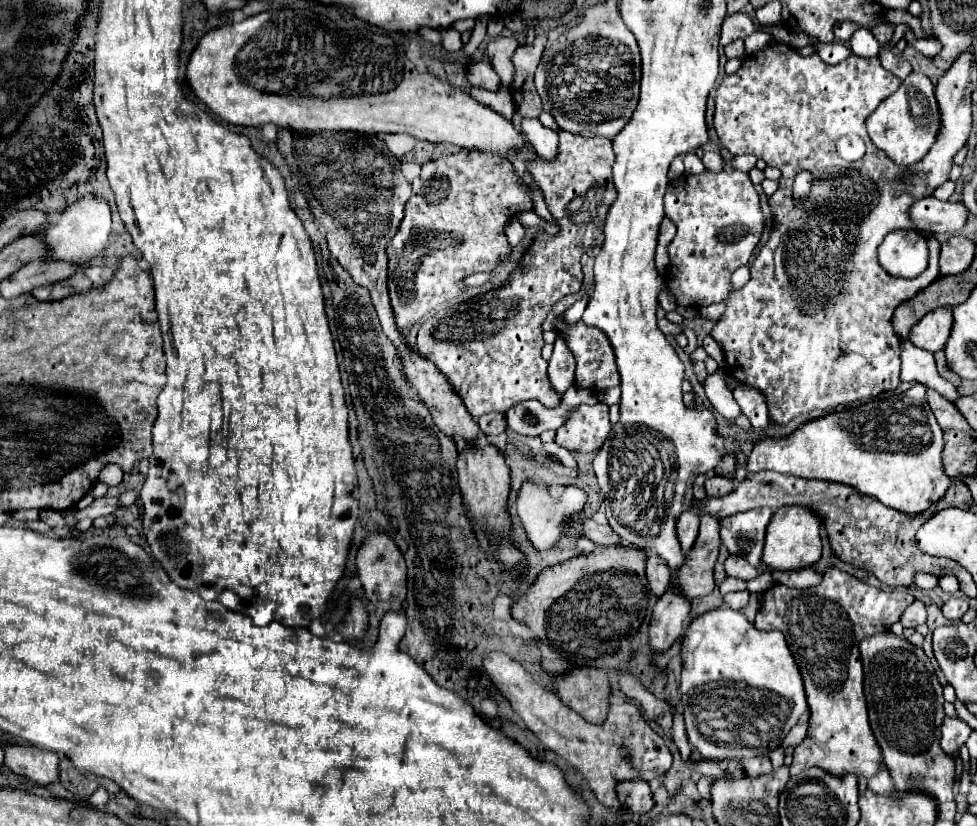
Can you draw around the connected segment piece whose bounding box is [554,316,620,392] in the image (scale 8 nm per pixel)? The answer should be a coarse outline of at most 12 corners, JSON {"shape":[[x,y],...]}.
{"shape":[[582,320],[554,330],[576,358],[576,386],[620,384],[604,332]]}

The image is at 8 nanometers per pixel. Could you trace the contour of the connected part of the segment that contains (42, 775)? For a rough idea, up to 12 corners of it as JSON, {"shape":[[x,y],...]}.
{"shape":[[10,744],[8,770],[42,788],[58,782],[56,752]]}

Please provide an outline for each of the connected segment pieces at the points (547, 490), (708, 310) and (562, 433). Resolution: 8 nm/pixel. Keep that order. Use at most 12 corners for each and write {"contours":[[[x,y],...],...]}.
{"contours":[[[524,482],[516,508],[526,538],[550,550],[588,500],[578,486]],[[724,302],[700,308],[704,320],[716,322],[724,314]],[[582,404],[556,432],[570,452],[596,454],[612,424],[606,404]]]}

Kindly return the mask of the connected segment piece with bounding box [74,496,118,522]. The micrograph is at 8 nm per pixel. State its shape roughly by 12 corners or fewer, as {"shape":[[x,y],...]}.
{"shape":[[96,498],[88,508],[74,508],[76,522],[118,510],[118,498]]}

